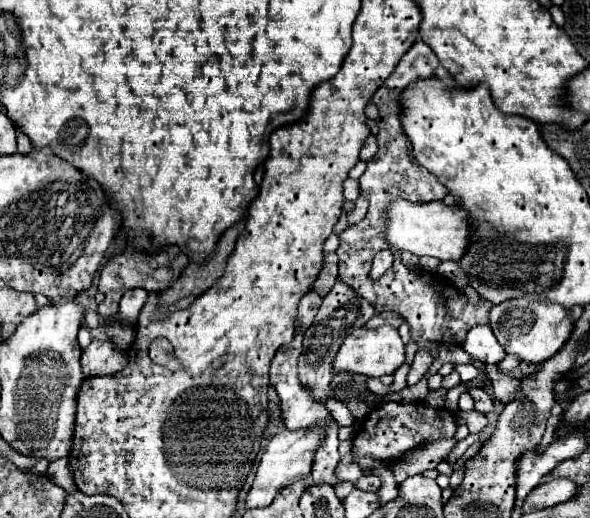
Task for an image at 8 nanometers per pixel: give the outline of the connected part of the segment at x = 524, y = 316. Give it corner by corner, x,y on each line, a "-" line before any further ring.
522,299
494,305
490,311
490,325
506,353
520,357
524,363
542,363
550,359
570,337
572,319
568,309
564,311
560,305
538,305

